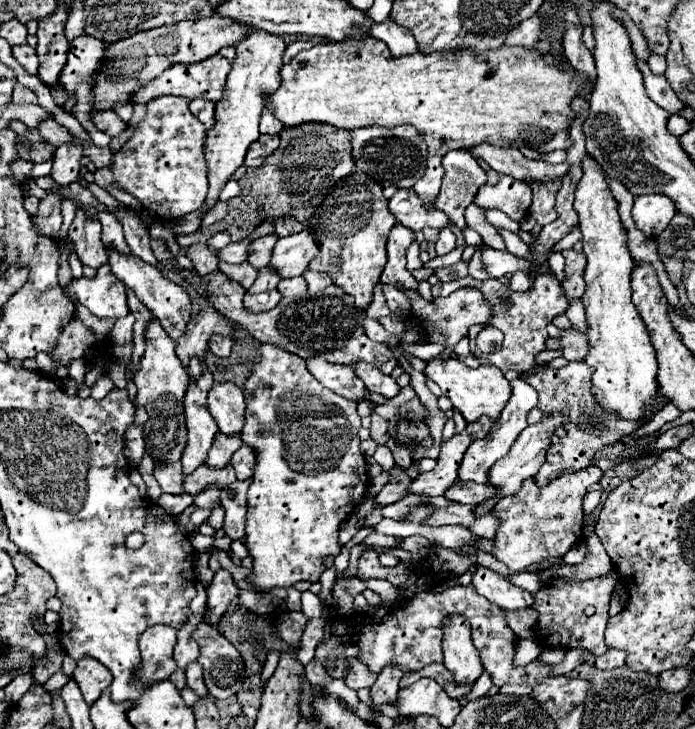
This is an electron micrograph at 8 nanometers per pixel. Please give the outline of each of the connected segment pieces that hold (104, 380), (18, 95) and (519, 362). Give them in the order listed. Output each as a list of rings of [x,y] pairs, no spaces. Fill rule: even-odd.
[[[102,375],[102,377],[98,377],[96,385],[92,387],[92,397],[94,397],[94,399],[104,399],[104,397],[112,391],[112,387],[114,387],[114,385],[110,383],[110,379]]]
[[[18,83],[14,87],[14,99],[12,99],[12,103],[16,103],[16,105],[38,105],[38,99],[36,99],[34,91],[30,91],[30,89],[26,89],[24,85]]]
[[[554,273],[549,275],[537,275],[533,281],[532,289],[524,293],[516,293],[508,287],[504,287],[498,279],[488,279],[488,281],[474,281],[472,277],[466,279],[456,279],[452,283],[438,283],[432,287],[434,297],[446,297],[454,293],[456,289],[464,287],[478,287],[486,301],[490,301],[494,313],[490,325],[498,327],[504,333],[504,343],[498,351],[498,355],[488,355],[488,361],[496,365],[500,371],[532,371],[544,363],[536,361],[536,355],[546,351],[546,341],[548,341],[548,331],[546,327],[552,323],[556,315],[562,315],[568,307],[568,301],[564,297],[564,289],[560,281],[556,279]]]

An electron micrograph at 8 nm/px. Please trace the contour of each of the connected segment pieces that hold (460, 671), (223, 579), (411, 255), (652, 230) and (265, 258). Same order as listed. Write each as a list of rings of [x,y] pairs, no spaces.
[[[460,615],[444,617],[442,629],[442,651],[446,669],[454,673],[458,685],[472,685],[482,673],[482,661],[472,643],[468,619]]]
[[[220,569],[212,583],[208,585],[208,601],[206,601],[206,617],[204,621],[212,627],[220,623],[220,617],[224,617],[230,601],[238,595],[238,587],[232,579],[232,575],[224,569]]]
[[[416,241],[408,247],[406,259],[408,259],[408,269],[410,269],[410,271],[416,271],[416,269],[422,267],[422,261],[420,261],[420,245],[418,245]]]
[[[640,195],[634,199],[632,207],[636,227],[652,239],[668,227],[676,213],[676,205],[672,205],[672,201],[668,201],[664,195]]]
[[[268,235],[268,237],[260,237],[254,243],[250,243],[250,253],[248,253],[248,263],[254,269],[264,269],[264,265],[270,263],[272,257],[272,249],[276,245],[278,237],[276,235]]]

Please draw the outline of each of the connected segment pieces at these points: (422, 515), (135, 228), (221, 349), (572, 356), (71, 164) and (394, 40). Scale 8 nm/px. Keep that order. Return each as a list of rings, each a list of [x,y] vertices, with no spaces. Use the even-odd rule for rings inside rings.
[[[412,507],[412,511],[410,511],[410,515],[406,517],[406,521],[420,523],[420,521],[424,521],[426,517],[430,517],[432,511],[434,511],[434,507]]]
[[[118,209],[116,217],[124,227],[124,239],[130,247],[132,255],[140,257],[142,261],[146,261],[150,265],[156,265],[158,261],[150,249],[150,237],[148,237],[148,229],[144,227],[144,223],[128,209]]]
[[[212,337],[210,339],[210,351],[220,357],[220,359],[226,359],[232,351],[232,339],[230,337]]]
[[[576,329],[560,331],[560,343],[562,343],[562,353],[568,361],[582,361],[584,353],[588,353],[588,338],[583,333],[578,333]]]
[[[60,145],[56,149],[50,177],[54,179],[54,183],[58,187],[66,187],[66,185],[78,181],[80,159],[82,159],[80,145]]]
[[[390,17],[384,19],[382,23],[372,25],[372,37],[384,41],[394,57],[404,57],[418,51],[412,33],[402,25],[396,25],[396,21],[392,21]]]

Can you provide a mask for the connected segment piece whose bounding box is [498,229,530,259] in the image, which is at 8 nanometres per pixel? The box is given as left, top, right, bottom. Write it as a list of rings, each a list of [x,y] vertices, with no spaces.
[[[498,229],[498,233],[502,235],[502,239],[506,241],[506,249],[516,255],[516,257],[530,257],[530,251],[528,251],[528,245],[518,237],[518,233],[514,231],[508,231],[508,229]]]

